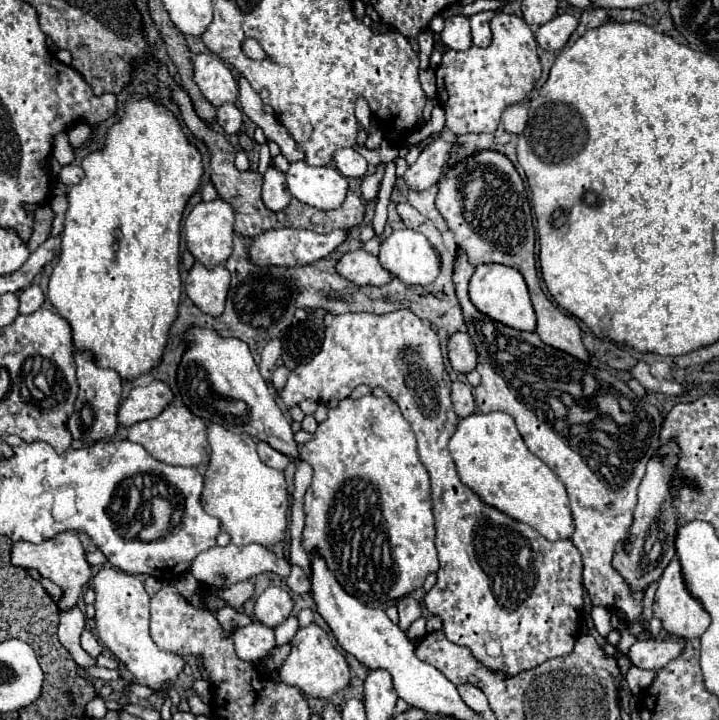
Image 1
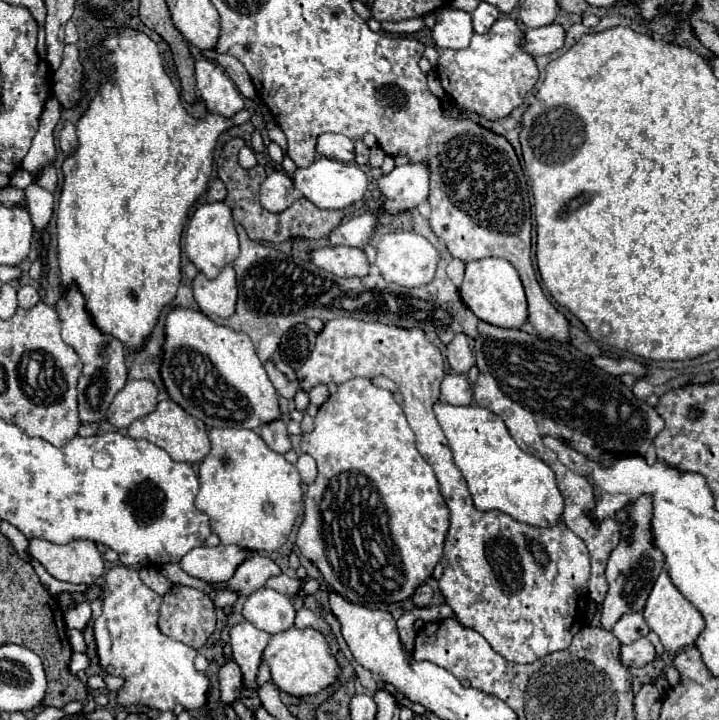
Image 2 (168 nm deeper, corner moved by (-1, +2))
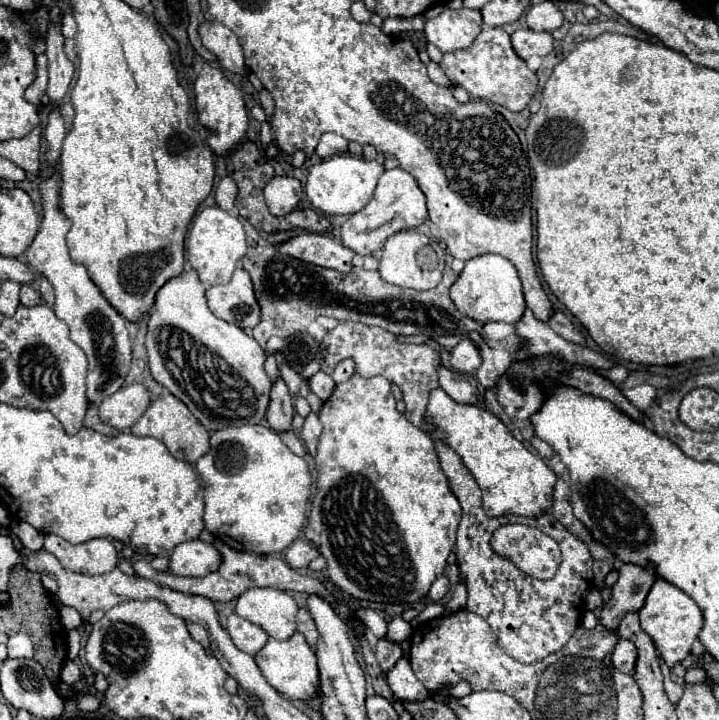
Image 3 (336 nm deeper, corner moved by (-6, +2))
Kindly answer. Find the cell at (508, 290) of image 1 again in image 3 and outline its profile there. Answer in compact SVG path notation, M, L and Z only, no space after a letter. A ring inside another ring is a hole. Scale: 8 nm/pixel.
M491 253L473 257L465 263L463 273L451 287L451 299L463 315L479 323L503 321L503 323L515 325L525 313L523 287L521 287L521 279L515 265L509 259L501 255L491 255Z

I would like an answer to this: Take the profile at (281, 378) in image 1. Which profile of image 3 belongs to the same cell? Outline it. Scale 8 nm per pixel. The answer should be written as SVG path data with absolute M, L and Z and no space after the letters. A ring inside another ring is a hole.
M281 365L281 379L287 383L287 387L289 387L289 393L291 395L297 395L297 391L299 391L299 385L301 385L301 375L299 373L295 373L289 365Z

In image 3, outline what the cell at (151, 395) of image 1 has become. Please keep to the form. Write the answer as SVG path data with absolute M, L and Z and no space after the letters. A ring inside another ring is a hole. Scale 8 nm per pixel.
M133 383L121 387L99 405L101 421L115 429L129 429L149 407L151 393L145 385Z

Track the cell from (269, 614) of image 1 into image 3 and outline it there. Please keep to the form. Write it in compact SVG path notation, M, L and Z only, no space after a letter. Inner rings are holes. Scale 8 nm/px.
M253 587L237 599L235 613L249 623L263 627L269 637L285 641L295 633L297 609L299 607L289 593L273 587Z

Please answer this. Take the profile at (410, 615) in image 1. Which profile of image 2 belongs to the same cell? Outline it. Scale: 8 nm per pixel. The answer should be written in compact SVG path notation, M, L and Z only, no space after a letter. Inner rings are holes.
M422 585L422 587L418 587L418 591L414 593L414 597L412 597L412 601L418 605L418 607L426 607L428 603L430 603L430 599L432 599L432 595L434 595L434 591L432 591L432 587L430 585Z

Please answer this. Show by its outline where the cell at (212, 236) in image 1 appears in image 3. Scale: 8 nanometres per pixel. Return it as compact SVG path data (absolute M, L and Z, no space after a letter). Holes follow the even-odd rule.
M205 207L193 217L187 232L185 248L190 267L199 273L199 279L205 285L229 283L239 259L247 253L243 225L237 217L219 207Z

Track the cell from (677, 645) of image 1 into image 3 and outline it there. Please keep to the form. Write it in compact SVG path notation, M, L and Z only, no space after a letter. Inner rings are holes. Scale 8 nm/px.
M619 639L611 661L613 661L615 669L619 669L621 673L633 675L635 663L637 663L637 647L633 647L633 643L629 639Z

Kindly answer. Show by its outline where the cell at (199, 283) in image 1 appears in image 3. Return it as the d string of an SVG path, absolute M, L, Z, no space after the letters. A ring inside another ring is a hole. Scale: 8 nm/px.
M235 269L233 277L225 285L213 285L207 289L207 303L213 315L233 323L241 329L251 329L259 323L259 305L253 295L253 285L245 269Z

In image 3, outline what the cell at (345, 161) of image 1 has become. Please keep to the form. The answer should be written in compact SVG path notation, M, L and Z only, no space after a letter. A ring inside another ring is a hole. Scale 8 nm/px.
M323 133L323 137L319 139L319 145L317 145L315 153L319 157L331 157L331 155L347 153L347 139L343 139L337 133Z

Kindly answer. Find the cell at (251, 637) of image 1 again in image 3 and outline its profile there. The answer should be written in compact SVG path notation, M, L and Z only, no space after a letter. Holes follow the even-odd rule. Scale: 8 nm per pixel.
M231 613L227 619L227 633L233 639L235 647L245 651L251 657L255 657L257 651L261 651L261 647L265 647L267 639L269 639L269 635L261 627L241 619L235 613Z

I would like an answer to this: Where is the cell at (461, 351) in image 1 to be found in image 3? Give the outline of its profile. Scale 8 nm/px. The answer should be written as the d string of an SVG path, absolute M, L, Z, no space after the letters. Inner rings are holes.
M465 337L459 345L451 349L451 365L461 373L475 373L475 369L481 365L481 355L471 339Z

